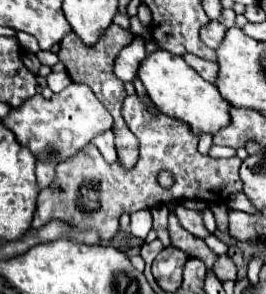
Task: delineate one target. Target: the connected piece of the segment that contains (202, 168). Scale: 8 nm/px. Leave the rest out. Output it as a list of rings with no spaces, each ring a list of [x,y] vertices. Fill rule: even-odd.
[[[138,94],[126,96],[122,106],[122,116],[128,128],[140,140],[140,158],[132,170],[122,168],[118,162],[104,162],[102,154],[94,144],[88,144],[80,154],[56,166],[56,178],[50,188],[42,190],[38,196],[36,212],[32,226],[38,228],[52,218],[68,220],[78,228],[96,228],[102,234],[102,242],[108,242],[118,232],[120,214],[136,212],[142,208],[152,208],[156,204],[166,202],[182,202],[182,200],[202,200],[208,204],[224,204],[232,194],[242,190],[242,182],[238,178],[238,168],[242,160],[234,158],[210,158],[202,156],[196,146],[196,134],[180,122],[178,118],[170,118],[156,110],[156,106],[142,106],[142,98]],[[166,170],[174,176],[174,184],[170,188],[162,188],[158,184],[158,174]]]

